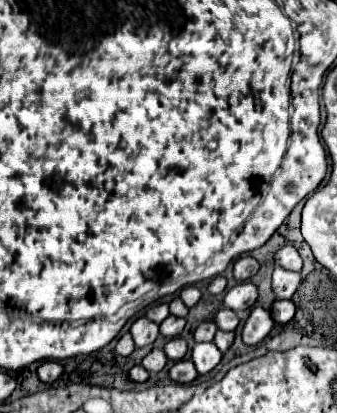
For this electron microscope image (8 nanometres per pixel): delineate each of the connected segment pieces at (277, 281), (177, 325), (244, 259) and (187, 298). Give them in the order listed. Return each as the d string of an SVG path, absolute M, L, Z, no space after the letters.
M276 267L272 273L272 289L278 299L290 299L300 285L300 273Z
M170 315L170 317L166 317L166 319L160 323L160 333L162 333L164 337L168 337L168 339L174 339L176 335L182 333L184 325L186 325L186 319L178 319L178 317Z
M242 255L236 263L234 263L234 277L238 279L238 281L246 281L246 279L250 279L252 275L256 275L258 273L258 261L254 259L254 257L250 257L250 255Z
M190 285L190 287L184 287L182 291L180 291L180 299L188 305L188 307L194 307L198 301L200 301L200 289L198 287L194 287L194 285Z

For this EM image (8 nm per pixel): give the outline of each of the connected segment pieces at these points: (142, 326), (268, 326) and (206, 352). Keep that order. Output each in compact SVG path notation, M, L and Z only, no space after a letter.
M140 317L132 323L130 327L130 335L134 337L134 343L136 347L144 347L144 345L150 345L156 341L158 337L158 325L146 317Z
M254 307L250 317L244 323L242 341L246 345L252 345L252 347L260 345L268 337L268 333L272 331L272 327L274 327L274 319L270 317L270 313L262 307Z
M196 343L196 347L192 349L192 361L200 375L206 375L208 371L212 371L220 363L220 359L222 359L222 353L214 343Z

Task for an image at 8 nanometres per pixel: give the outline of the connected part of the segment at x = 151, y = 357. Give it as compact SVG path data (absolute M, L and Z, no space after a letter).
M154 349L154 351L150 351L150 353L144 357L142 367L146 367L150 373L158 373L158 371L164 369L166 361L168 361L168 357L164 355L164 351L162 351L162 349Z

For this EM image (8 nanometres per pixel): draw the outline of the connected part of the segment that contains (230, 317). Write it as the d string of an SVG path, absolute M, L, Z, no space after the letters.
M220 309L216 313L214 321L216 321L218 329L222 329L222 331L234 331L238 327L238 323L240 323L240 319L236 317L236 313L232 309Z

